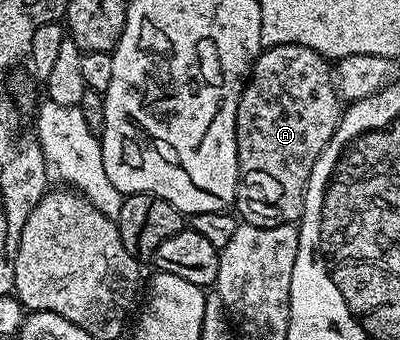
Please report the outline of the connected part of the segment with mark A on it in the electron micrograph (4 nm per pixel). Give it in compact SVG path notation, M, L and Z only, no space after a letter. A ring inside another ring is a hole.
M284 44L274 48L265 48L262 51L253 64L253 70L247 77L247 83L242 87L239 106L237 107L237 175L239 179L237 181L235 208L244 223L254 224L255 226L279 226L280 224L297 224L300 221L305 205L307 182L311 178L311 170L315 166L319 154L323 154L327 142L331 142L331 134L335 134L335 130L339 126L342 111L343 101L337 95L335 72L326 57L320 56L318 52L307 46L299 46L298 44Z

